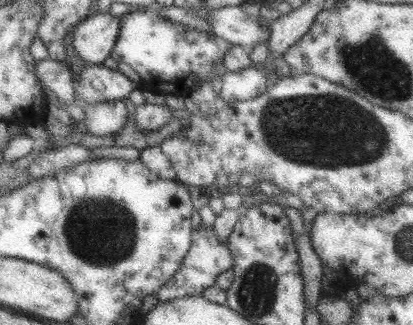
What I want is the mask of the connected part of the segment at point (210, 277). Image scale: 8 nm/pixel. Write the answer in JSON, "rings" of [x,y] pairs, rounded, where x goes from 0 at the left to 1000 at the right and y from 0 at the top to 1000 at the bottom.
{"rings":[[[489,686],[479,705],[465,711],[460,763],[443,794],[429,843],[416,849],[375,905],[385,929],[455,911],[484,911],[499,886],[521,874],[523,852],[530,843],[562,825],[562,818],[564,788],[550,751],[540,751],[528,738],[523,717],[518,717],[516,692],[496,695]]]}

